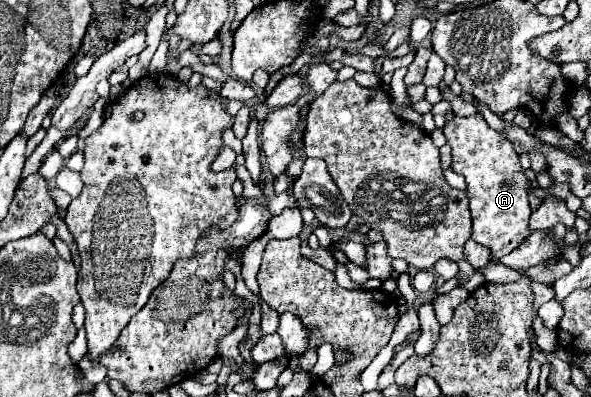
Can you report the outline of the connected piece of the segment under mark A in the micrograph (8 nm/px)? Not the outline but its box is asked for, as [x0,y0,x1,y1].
[444,113,530,261]

